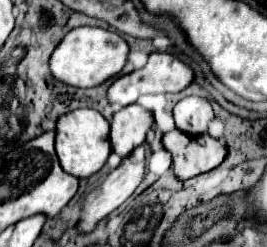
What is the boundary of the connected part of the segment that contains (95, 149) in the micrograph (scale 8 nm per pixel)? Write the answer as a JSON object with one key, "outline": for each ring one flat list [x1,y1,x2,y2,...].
{"outline":[[75,109,71,113,65,113,57,121,57,137,55,137,55,149,61,167,77,177,87,179,95,175,111,155,111,141,109,141,109,123,107,119,95,111,95,109]]}

